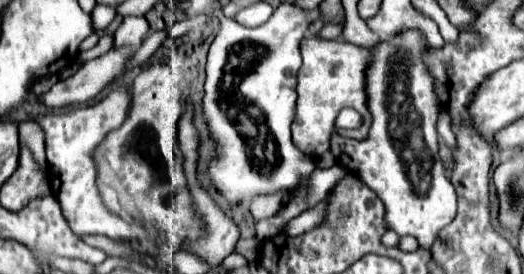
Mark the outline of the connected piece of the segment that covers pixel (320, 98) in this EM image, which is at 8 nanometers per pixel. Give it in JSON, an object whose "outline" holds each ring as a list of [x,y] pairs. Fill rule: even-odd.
{"outline":[[[304,38],[300,48],[304,62],[298,72],[298,102],[296,102],[296,118],[292,122],[292,142],[306,155],[320,157],[330,150],[330,138],[334,132],[346,138],[366,140],[368,128],[372,124],[372,114],[368,112],[368,94],[366,94],[366,70],[370,66],[370,50],[350,42],[322,40],[322,38]],[[346,106],[362,114],[364,118],[362,128],[356,130],[334,128],[338,112]]]}

